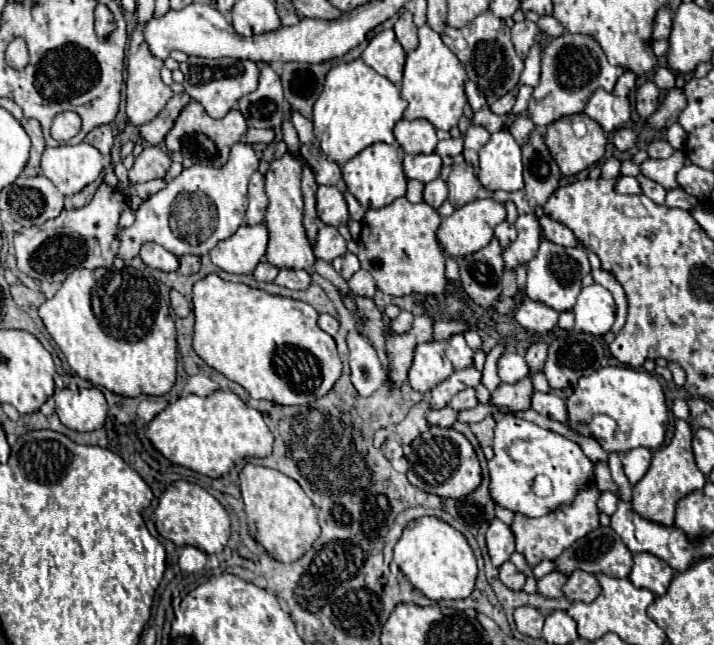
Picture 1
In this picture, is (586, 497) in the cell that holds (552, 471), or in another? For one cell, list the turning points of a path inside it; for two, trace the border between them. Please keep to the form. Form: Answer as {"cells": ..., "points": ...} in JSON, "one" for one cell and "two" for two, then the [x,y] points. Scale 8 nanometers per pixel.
{"cells":"two","points":[[513,512],[520,512],[533,518],[543,517],[552,511],[554,507],[564,503],[571,503],[582,485],[595,480]]}

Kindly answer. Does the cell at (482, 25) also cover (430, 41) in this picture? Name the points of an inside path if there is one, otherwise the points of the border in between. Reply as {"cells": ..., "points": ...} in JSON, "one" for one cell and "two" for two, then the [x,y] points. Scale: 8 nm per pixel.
{"cells":"two","points":[[440,33],[442,41],[458,57],[466,70],[465,92],[467,102]]}

